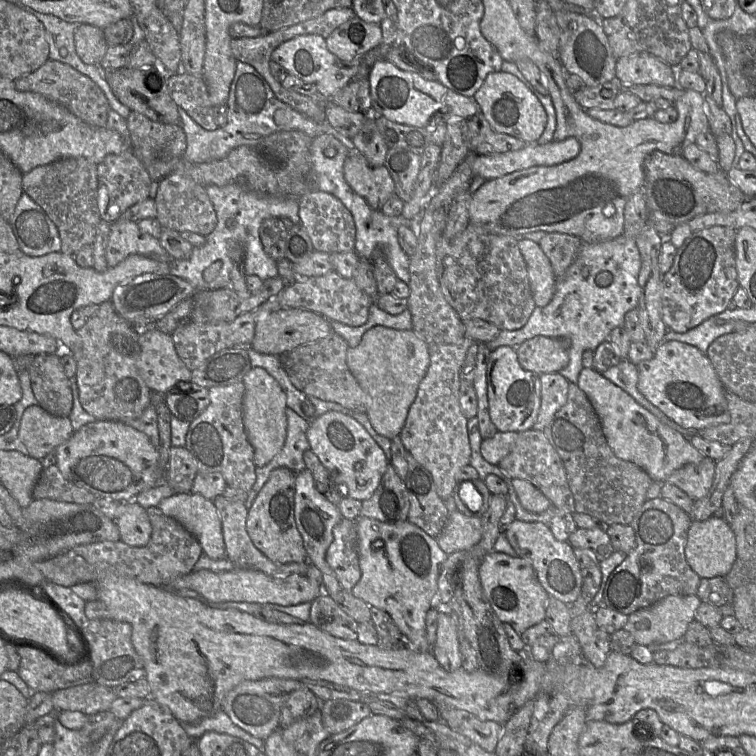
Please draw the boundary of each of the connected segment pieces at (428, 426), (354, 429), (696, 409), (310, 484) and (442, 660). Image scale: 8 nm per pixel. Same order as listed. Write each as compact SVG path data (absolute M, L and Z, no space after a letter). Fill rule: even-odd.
M464 337L456 344L428 344L430 363L399 434L405 449L431 472L438 495L443 500L453 496L459 484L458 474L471 459L468 419L461 410L459 389L460 370L474 342Z
M328 411L310 423L306 432L310 449L337 484L345 484L346 496L361 502L370 499L378 488L389 461L382 448L354 418L337 411Z
M676 340L663 341L651 359L636 366L639 372L638 390L679 426L702 430L729 423L725 388L706 353L697 347Z
M304 469L296 473L294 516L297 529L303 539L308 562L316 566L323 575L323 590L334 599L342 590L333 569L326 561L326 552L333 541L333 529L343 518L338 506L331 503L324 494L316 488L312 473Z
M439 610L437 636L432 653L441 667L453 672L461 667L458 616L450 610Z

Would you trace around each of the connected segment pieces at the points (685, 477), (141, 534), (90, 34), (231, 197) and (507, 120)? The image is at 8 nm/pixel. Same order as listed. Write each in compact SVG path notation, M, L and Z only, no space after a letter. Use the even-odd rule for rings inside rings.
M704 457L699 463L691 463L674 471L666 480L679 487L691 499L699 500L710 490L715 476L716 462Z
M134 500L120 504L114 522L118 526L120 540L127 545L142 547L150 541L152 526L146 509Z
M90 24L77 25L74 44L77 55L84 63L97 66L108 47L103 30Z
M239 181L225 186L209 185L205 190L216 211L217 225L213 232L206 236L204 245L193 248L189 259L171 260L170 274L188 281L196 290L230 288L230 271L233 264L244 262L246 276L256 275L262 281L279 276L287 285L294 283L296 275L292 263L285 258L277 262L265 253L259 237L259 227L267 218L288 218L293 224L300 224L299 198L262 194ZM215 262L222 263L219 273L213 281L206 282L203 279L204 271Z
M504 72L490 73L474 95L481 114L498 133L505 133L524 142L536 143L547 125L547 113L537 96L516 76Z

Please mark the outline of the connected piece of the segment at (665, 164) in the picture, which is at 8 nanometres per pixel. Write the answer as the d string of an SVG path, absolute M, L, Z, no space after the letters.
M655 150L644 160L644 195L649 211L659 212L677 226L695 217L715 212L732 212L745 200L745 194L719 170L707 173L692 166L682 155Z

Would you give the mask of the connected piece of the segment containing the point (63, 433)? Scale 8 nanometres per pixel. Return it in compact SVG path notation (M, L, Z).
M38 404L29 406L23 413L19 439L27 447L29 456L38 460L44 458L48 453L55 452L55 449L65 443L73 434L73 428L68 417L53 416Z

